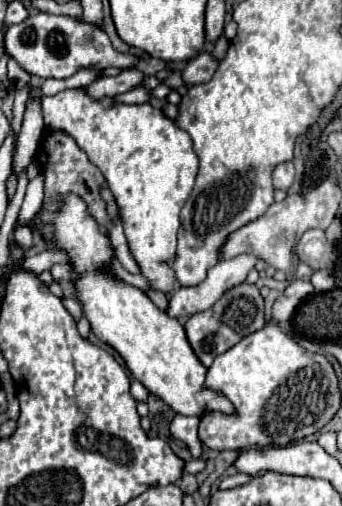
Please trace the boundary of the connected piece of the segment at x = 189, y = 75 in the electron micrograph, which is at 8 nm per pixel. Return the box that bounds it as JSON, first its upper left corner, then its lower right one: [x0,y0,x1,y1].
[183,52,217,86]

